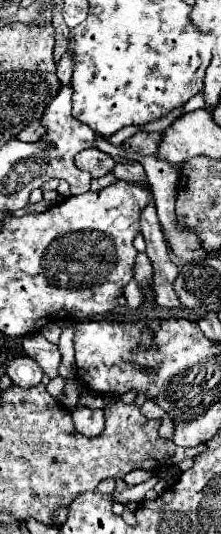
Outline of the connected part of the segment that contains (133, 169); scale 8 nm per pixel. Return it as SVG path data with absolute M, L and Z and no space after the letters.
M117 163L115 169L113 169L113 175L121 181L127 181L127 183L139 183L139 185L147 185L147 179L145 179L145 171L139 163Z

